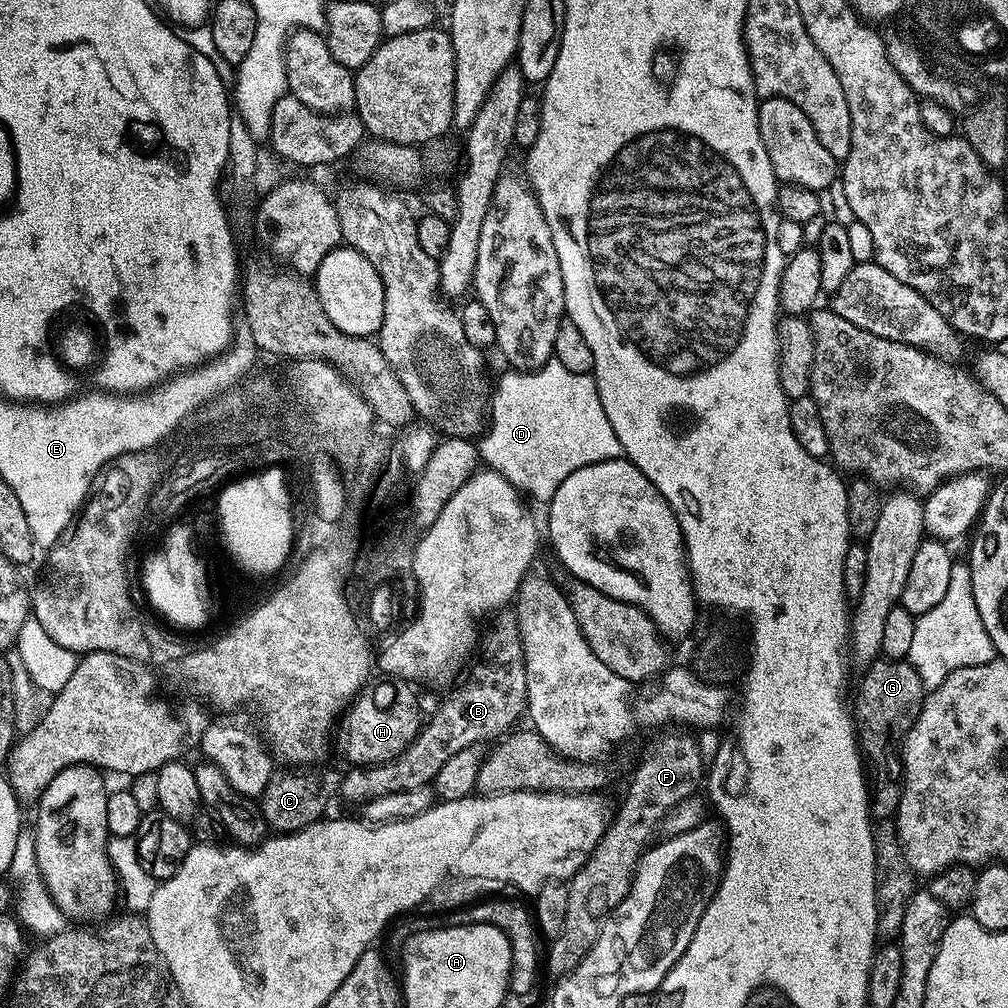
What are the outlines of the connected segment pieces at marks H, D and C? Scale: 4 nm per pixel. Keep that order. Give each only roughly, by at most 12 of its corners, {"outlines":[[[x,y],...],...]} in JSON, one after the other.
{"outlines":[[[361,688],[334,736],[352,766],[385,764],[422,727],[417,689]],[[505,371],[478,456],[547,502],[624,456],[596,381]],[[325,766],[273,771],[258,798],[276,834],[316,824],[337,799]]]}

